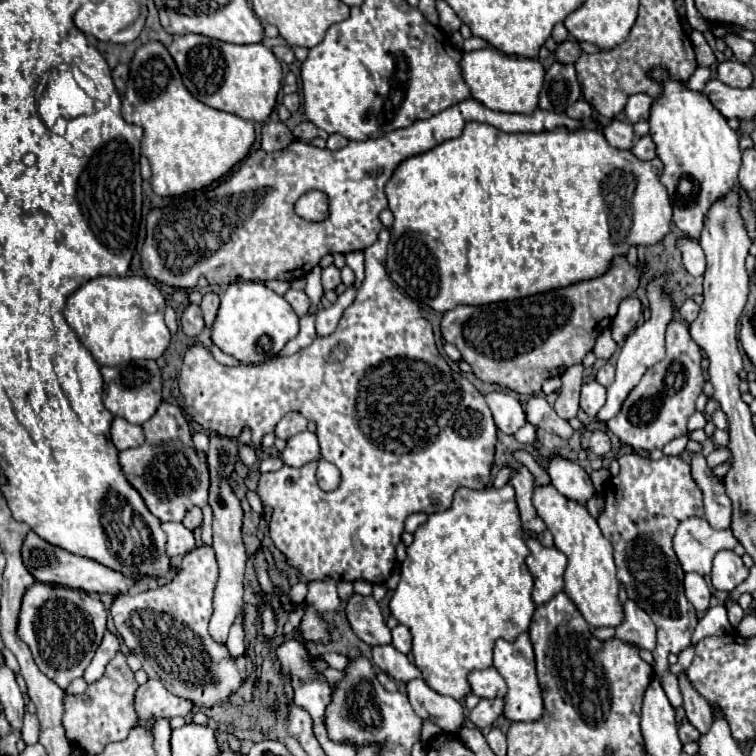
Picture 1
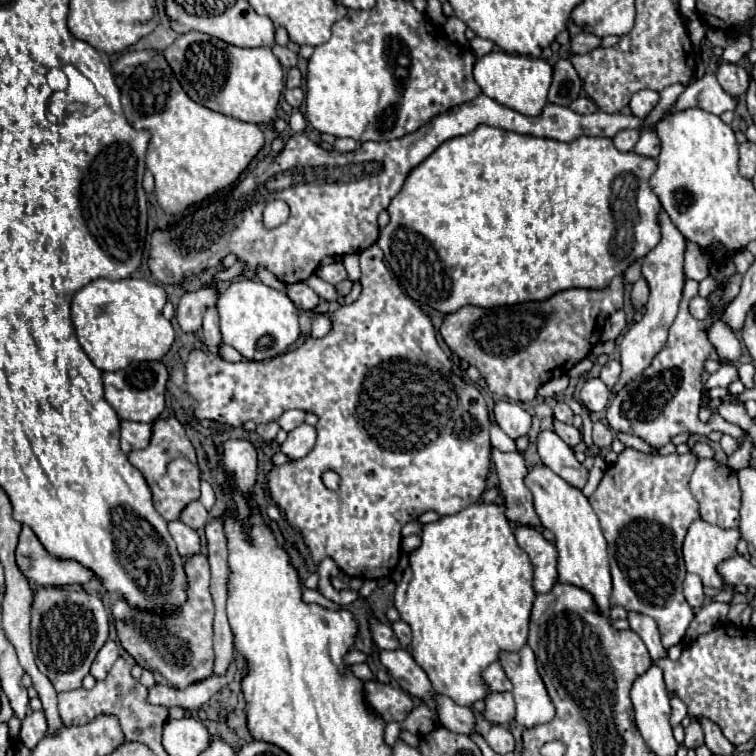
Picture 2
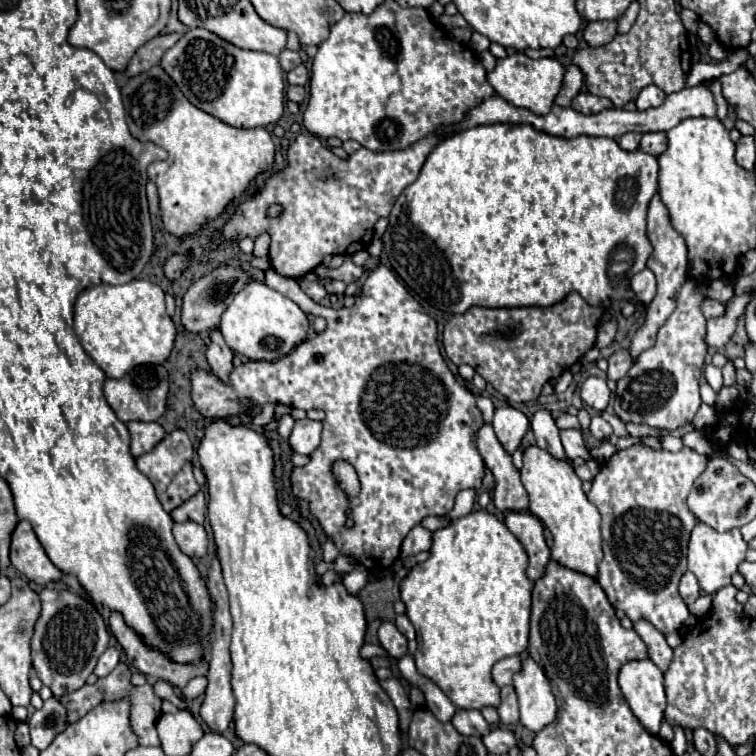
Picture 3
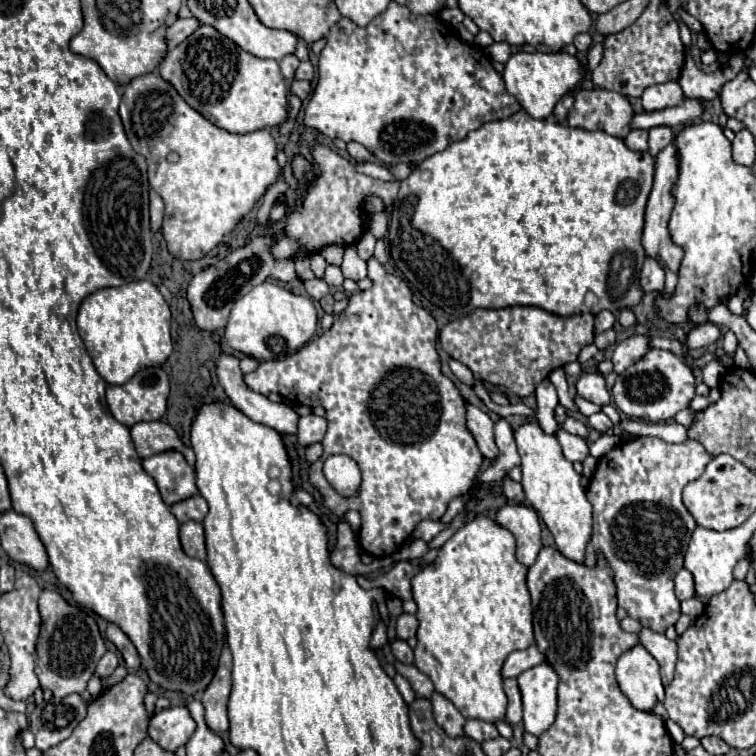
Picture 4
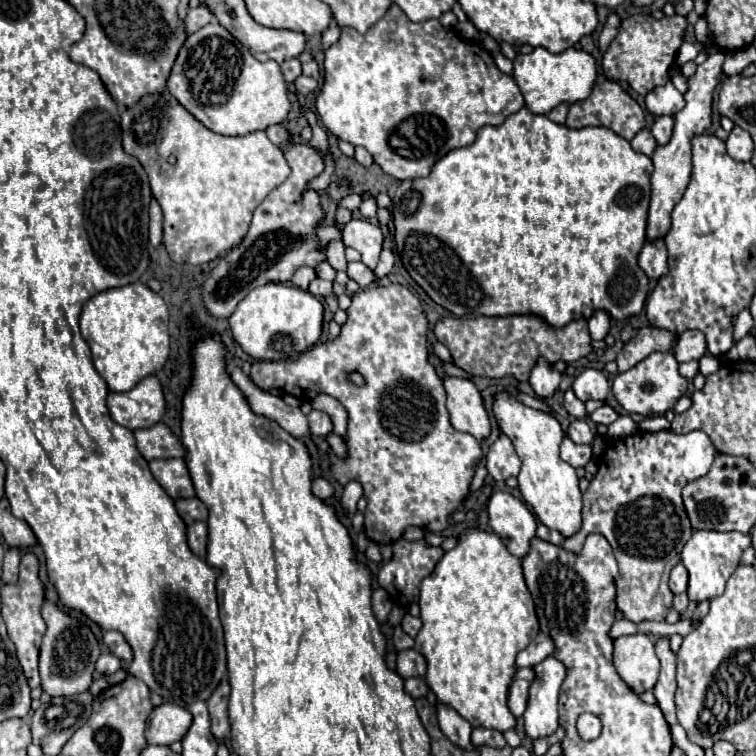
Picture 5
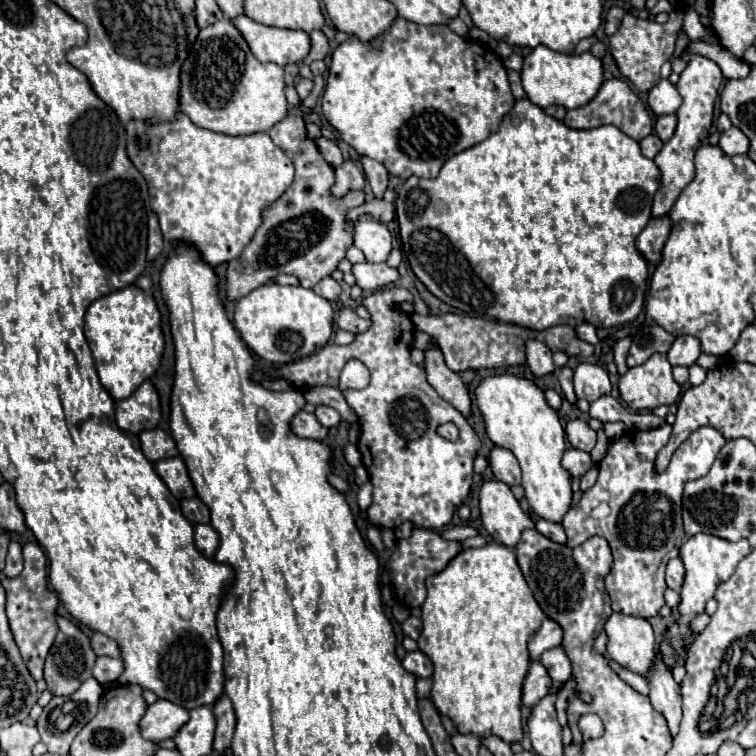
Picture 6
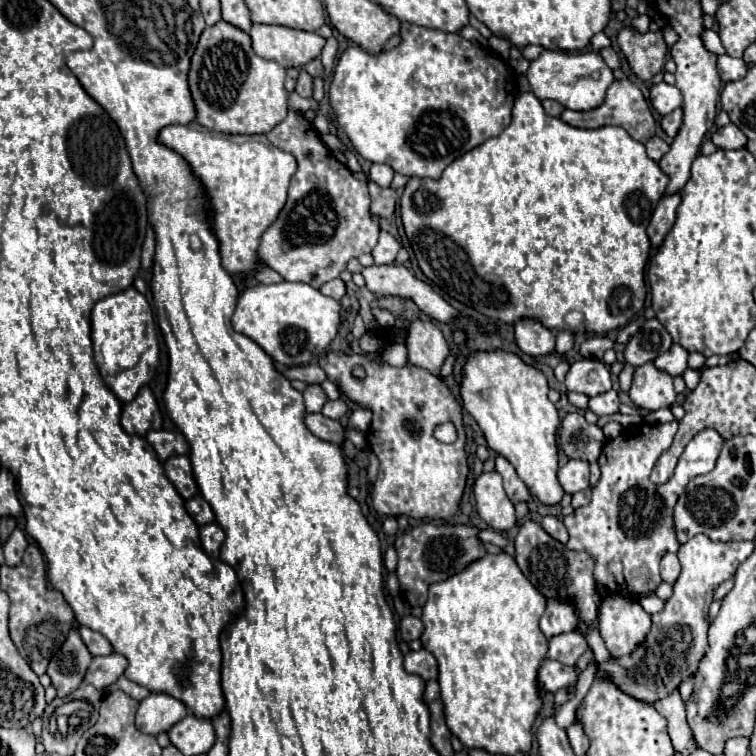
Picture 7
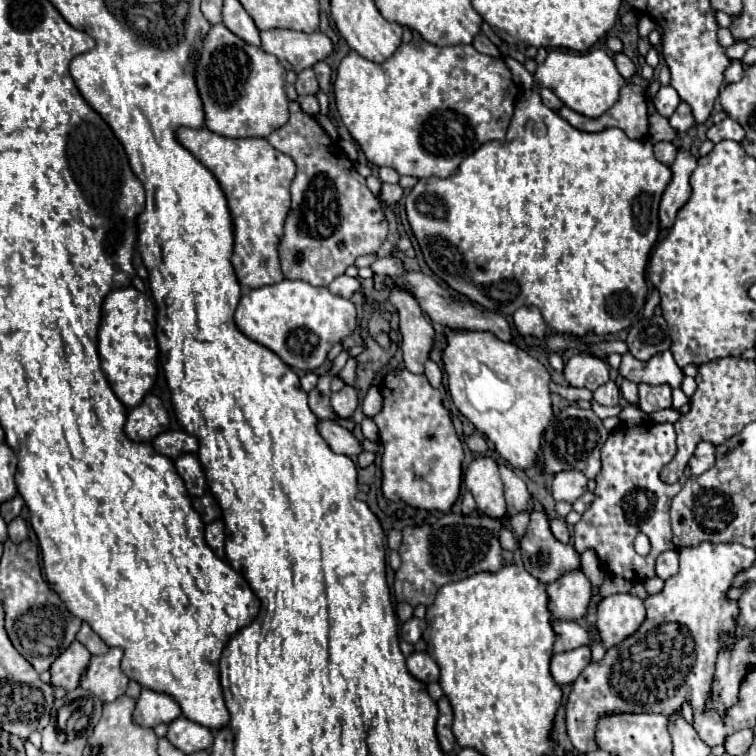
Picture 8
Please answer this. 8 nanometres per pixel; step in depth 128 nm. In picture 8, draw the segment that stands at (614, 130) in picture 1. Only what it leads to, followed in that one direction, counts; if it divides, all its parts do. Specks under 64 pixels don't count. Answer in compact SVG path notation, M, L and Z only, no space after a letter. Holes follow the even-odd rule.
M656 142L656 144L654 144L654 154L656 154L656 158L658 158L662 164L670 166L672 160L676 158L676 148L674 148L672 142Z

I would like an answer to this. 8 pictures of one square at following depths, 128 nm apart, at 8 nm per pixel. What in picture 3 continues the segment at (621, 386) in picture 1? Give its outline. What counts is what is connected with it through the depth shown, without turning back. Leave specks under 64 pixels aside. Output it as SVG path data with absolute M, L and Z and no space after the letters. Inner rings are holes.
M658 194L652 198L650 208L648 208L648 236L650 236L650 242L654 246L654 252L648 258L646 268L654 272L656 284L658 284L658 292L656 292L654 300L648 304L644 324L636 330L636 334L634 334L632 342L630 342L630 348L628 350L630 350L632 362L636 362L638 356L644 350L648 350L648 348L654 346L656 332L664 326L664 322L668 320L668 316L674 312L674 308L676 308L676 296L678 296L684 280L688 280L688 246L686 246L684 238L674 230L674 226L670 222L668 208L662 204L662 200L660 200Z

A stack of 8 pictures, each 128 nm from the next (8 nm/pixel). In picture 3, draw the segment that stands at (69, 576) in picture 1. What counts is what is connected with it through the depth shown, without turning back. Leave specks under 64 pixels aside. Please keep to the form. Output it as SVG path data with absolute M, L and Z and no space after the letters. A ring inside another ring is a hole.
M20 520L12 534L10 560L20 574L24 574L30 582L36 582L40 586L56 582L64 576L64 572L50 562L40 540L36 538L32 526L26 520Z

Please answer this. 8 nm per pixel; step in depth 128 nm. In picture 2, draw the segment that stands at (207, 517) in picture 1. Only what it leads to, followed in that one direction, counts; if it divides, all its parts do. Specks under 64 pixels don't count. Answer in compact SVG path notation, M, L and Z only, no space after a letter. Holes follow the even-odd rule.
M202 480L202 496L200 496L200 502L204 504L206 510L212 510L212 506L214 506L214 502L216 502L214 490L212 490L212 486L210 486L206 480Z

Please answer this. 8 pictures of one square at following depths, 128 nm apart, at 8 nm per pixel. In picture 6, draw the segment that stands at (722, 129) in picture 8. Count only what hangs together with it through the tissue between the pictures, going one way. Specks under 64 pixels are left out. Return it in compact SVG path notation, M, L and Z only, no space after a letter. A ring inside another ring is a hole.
M732 126L732 128L726 130L726 132L722 132L718 144L720 144L720 148L722 148L728 156L746 154L746 152L748 152L748 146L750 146L746 134L744 134L740 128L736 128L736 126Z

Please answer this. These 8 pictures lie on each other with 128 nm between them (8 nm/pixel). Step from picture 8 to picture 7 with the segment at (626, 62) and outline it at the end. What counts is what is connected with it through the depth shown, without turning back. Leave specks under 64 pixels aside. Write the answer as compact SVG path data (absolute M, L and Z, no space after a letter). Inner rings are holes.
M602 48L598 54L602 56L602 60L604 60L612 70L620 68L620 58L618 58L618 54L616 54L612 48Z

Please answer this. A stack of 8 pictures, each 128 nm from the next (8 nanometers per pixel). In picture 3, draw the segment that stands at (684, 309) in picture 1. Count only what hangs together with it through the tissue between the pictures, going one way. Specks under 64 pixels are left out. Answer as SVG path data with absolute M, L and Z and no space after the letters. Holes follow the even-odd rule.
M704 298L702 300L702 314L704 316L720 316L720 314L724 314L724 304L716 302L712 298Z

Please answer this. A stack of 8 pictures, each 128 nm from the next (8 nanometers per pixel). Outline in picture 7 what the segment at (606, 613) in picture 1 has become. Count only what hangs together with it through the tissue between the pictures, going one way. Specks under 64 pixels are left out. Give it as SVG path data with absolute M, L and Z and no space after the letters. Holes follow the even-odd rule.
M504 350L476 352L464 366L462 402L482 428L488 448L512 462L530 494L546 506L560 504L564 496L564 490L556 476L556 434L560 416L556 406L548 400L546 376L540 370L524 364L516 354L508 354Z

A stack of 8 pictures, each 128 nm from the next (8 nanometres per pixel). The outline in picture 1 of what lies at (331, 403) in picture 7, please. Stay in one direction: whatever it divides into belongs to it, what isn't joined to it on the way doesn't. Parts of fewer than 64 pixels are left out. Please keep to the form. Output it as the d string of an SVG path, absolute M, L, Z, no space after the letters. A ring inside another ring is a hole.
M300 432L296 436L292 436L288 442L286 442L286 448L280 456L284 460L286 466L292 466L292 468L300 468L308 462L314 462L320 458L320 446L318 446L318 438L316 434L312 432Z

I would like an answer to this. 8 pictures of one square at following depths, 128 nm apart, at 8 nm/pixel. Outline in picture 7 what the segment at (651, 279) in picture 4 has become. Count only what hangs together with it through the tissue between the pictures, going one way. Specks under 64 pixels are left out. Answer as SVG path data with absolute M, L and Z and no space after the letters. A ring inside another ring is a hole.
M672 194L672 196L664 196L654 214L652 214L652 220L646 228L646 234L650 238L650 244L652 248L658 248L662 244L662 240L666 238L666 234L670 232L670 228L674 226L674 220L676 220L676 208L680 204L680 194Z

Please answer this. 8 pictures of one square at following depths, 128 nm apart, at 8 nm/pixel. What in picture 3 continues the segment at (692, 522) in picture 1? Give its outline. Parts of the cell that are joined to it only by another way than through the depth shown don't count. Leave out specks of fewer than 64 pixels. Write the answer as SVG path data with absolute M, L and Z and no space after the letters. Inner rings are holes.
M698 522L694 526L694 530L690 534L690 542L688 542L688 570L698 578L702 592L716 594L720 588L730 584L732 574L736 572L738 564L746 556L746 550L748 550L748 546L742 540L742 534L738 528L732 528L732 530L720 534L714 528Z

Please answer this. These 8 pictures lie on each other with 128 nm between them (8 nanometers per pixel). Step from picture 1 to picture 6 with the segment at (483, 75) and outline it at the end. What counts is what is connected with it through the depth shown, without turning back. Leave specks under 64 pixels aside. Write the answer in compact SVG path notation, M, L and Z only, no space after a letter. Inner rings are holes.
M538 46L528 56L524 56L520 78L522 78L526 98L532 104L540 108L546 108L552 104L560 104L564 108L578 108L578 106L588 104L588 100L596 96L602 84L602 62L590 52L560 54L546 46Z

